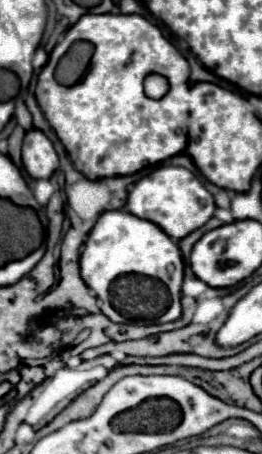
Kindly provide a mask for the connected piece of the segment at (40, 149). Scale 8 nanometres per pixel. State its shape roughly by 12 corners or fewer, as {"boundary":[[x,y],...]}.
{"boundary":[[41,130],[23,140],[23,166],[31,178],[51,178],[59,156]]}

